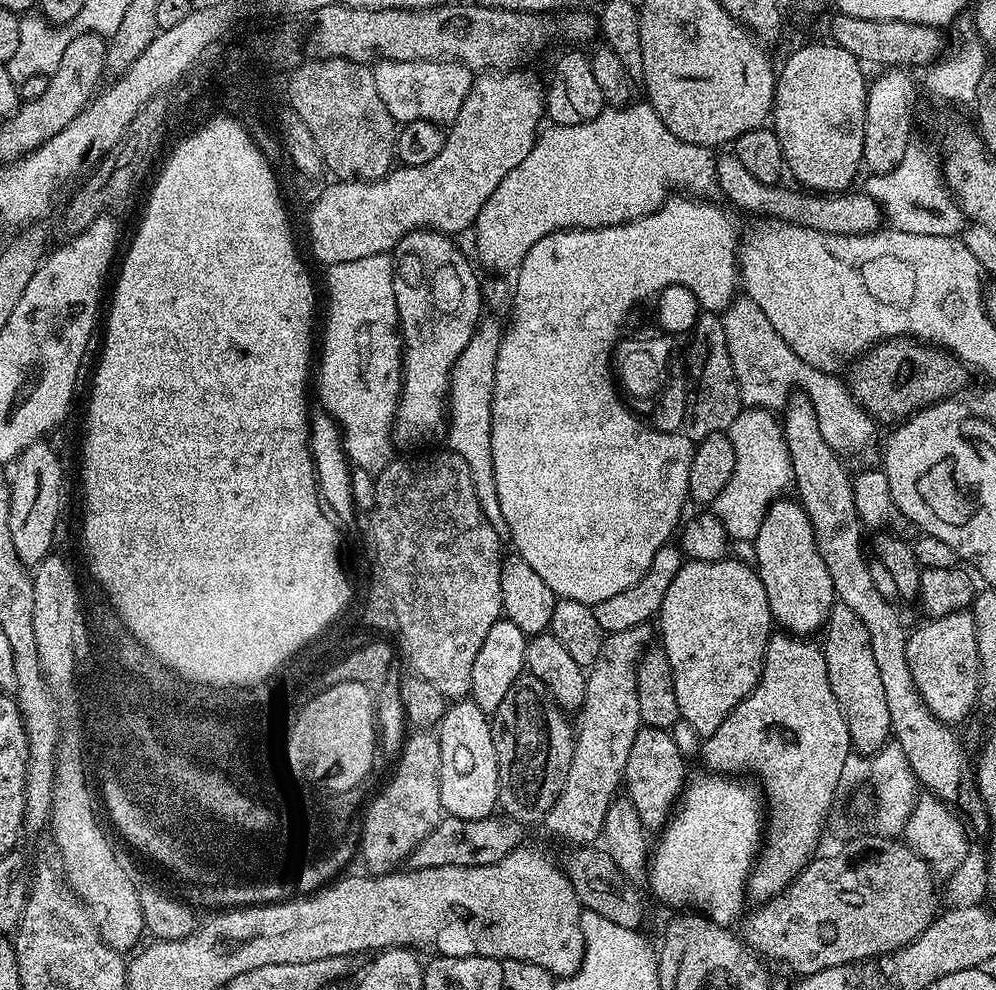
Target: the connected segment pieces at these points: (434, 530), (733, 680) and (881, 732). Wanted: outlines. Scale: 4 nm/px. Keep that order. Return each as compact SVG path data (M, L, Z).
M436 450L408 454L405 460L393 458L383 470L375 473L370 544L374 549L380 549L380 568L395 592L404 643L407 644L403 655L412 663L411 671L426 678L426 682L434 682L449 702L455 702L471 693L470 674L474 671L474 658L490 626L502 619L502 542L498 534L494 534L494 526L490 526L480 505L466 458L451 450L432 451Z
M732 559L688 560L681 563L678 574L674 574L674 582L670 582L670 590L666 590L666 598L662 598L662 606L658 613L658 621L660 620L660 628L658 624L658 636L659 639L660 636L664 639L662 651L666 654L666 658L672 667L674 694L678 694L680 719L685 725L688 723L694 731L701 732L701 737L704 738L707 738L710 734L714 734L714 730L718 730L718 726L722 726L722 722L734 710L734 706L738 706L738 702L742 702L752 693L754 686L760 680L760 671L764 669L764 655L766 654L768 639L774 634L774 621L772 611L770 610L770 602L766 598L766 586L762 586L760 575L757 574L755 567L751 563L743 564L740 560Z
M839 602L833 604L828 623L822 629L822 647L826 658L826 668L830 678L830 686L834 690L834 698L838 698L844 709L846 726L850 730L853 749L860 754L875 754L889 743L892 734L890 709L886 706L886 693L882 690L882 681L878 675L878 665L874 662L874 649L870 646L870 634L866 631L866 622L850 610L850 606Z

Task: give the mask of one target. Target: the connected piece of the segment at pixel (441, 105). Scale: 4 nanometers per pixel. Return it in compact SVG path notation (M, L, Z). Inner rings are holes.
M381 59L372 68L372 72L379 97L385 103L386 110L390 112L397 125L400 126L415 120L429 120L430 123L441 126L451 125L455 121L458 112L462 110L462 104L466 102L466 94L470 94L474 79L473 70L468 65L461 63L459 59L449 59L447 62L437 62L435 59L416 61Z

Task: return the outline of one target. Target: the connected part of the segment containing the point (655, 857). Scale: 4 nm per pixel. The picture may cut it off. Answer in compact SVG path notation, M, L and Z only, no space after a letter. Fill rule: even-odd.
M703 774L687 781L684 785L684 791L671 813L670 819L665 823L662 831L659 833L660 841L655 841L654 847L650 852L650 863L648 866L648 875L646 884L652 887L652 892L664 904L676 908L672 910L691 910L693 913L709 916L715 924L725 926L731 925L732 919L736 915L739 917L745 911L746 889L748 887L748 876L752 872L752 865L756 863L757 855L762 847L762 837L766 831L766 808L762 801L762 792L755 783L747 784L747 779L733 778L728 774Z

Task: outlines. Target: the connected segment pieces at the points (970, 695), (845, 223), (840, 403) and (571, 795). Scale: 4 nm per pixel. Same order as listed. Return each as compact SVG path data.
M971 611L955 612L954 614L946 614L937 620L929 619L928 624L924 624L921 628L911 629L908 632L908 641L906 642L906 662L910 662L910 674L914 674L914 686L918 686L918 694L924 699L924 704L931 710L941 722L949 726L956 726L959 720L964 720L972 712L972 707L977 707L978 697L980 695L980 663L978 662L978 638L976 637L976 618Z
M732 150L721 151L716 156L716 183L719 191L722 190L732 203L748 212L764 216L760 218L775 218L786 224L797 224L839 236L861 236L877 231L882 224L880 203L863 190L848 190L843 194L813 194L796 186L782 188L783 186L767 184L750 174Z
M743 294L737 295L736 299L724 309L722 319L726 330L726 346L730 350L730 362L734 362L734 374L738 378L740 398L747 407L783 410L788 407L788 400L791 399L793 393L799 390L808 396L814 406L814 414L818 414L822 438L826 438L826 442L830 442L830 446L835 452L841 454L856 452L859 450L860 444L871 442L877 425L868 415L867 410L861 404L857 404L847 383L839 375L823 372L802 362L802 358L798 358L798 354L794 354L794 350L790 350L790 346L786 346L786 342L782 342L778 330L774 330L774 326L770 326L766 314L762 314L762 309L758 307L758 302L754 302L749 296Z
M651 623L605 635L602 650L598 650L598 658L587 669L584 707L578 712L580 728L578 724L574 732L576 748L572 751L572 769L566 774L566 782L554 806L542 821L550 835L569 840L569 845L584 846L601 839L606 810L621 789L626 758L630 758L634 738L642 726L638 710L636 668L649 651L648 643L652 636L654 640Z

